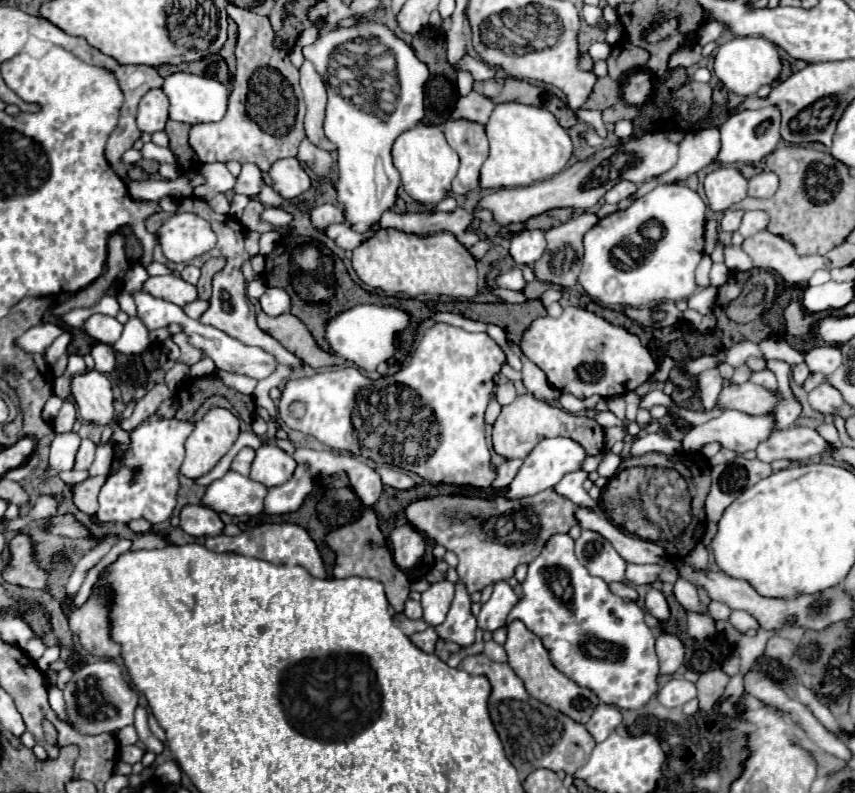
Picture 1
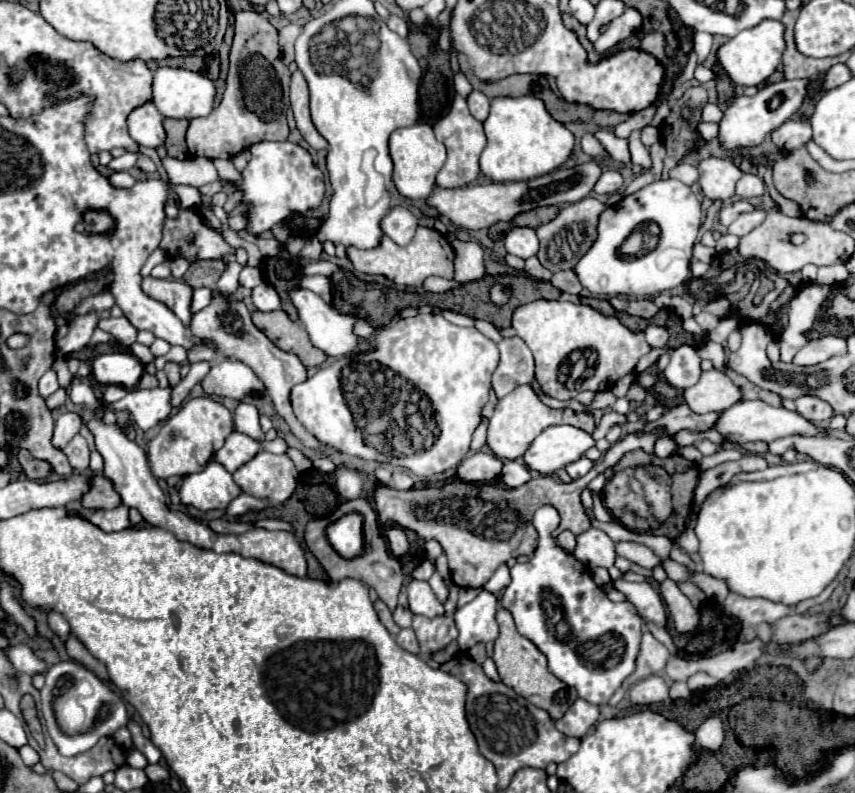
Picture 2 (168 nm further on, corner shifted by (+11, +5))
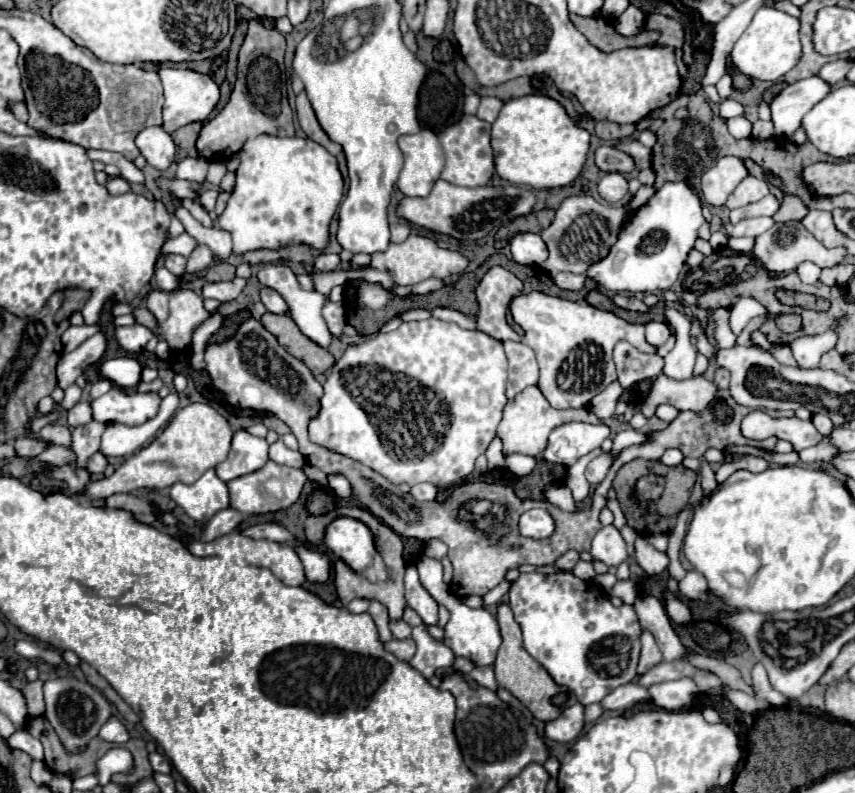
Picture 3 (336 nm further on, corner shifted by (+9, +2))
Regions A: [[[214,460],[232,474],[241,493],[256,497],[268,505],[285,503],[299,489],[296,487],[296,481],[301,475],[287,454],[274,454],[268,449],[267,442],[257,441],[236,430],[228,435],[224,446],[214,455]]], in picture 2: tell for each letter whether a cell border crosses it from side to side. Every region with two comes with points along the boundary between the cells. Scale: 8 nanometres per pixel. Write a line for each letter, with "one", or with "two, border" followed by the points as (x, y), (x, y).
A: two, border (267, 449), (257, 452), (233, 474)

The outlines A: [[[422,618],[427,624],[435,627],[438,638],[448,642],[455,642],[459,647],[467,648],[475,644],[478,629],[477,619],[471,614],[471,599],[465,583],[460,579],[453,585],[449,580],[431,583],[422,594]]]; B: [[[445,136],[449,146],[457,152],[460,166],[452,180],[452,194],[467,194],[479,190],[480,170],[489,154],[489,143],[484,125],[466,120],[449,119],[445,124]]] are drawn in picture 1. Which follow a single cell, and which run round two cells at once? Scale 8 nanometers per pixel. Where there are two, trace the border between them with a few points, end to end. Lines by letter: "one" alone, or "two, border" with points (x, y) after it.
A: two, border (454, 584), (454, 594), (446, 616), (435, 627)
B: one

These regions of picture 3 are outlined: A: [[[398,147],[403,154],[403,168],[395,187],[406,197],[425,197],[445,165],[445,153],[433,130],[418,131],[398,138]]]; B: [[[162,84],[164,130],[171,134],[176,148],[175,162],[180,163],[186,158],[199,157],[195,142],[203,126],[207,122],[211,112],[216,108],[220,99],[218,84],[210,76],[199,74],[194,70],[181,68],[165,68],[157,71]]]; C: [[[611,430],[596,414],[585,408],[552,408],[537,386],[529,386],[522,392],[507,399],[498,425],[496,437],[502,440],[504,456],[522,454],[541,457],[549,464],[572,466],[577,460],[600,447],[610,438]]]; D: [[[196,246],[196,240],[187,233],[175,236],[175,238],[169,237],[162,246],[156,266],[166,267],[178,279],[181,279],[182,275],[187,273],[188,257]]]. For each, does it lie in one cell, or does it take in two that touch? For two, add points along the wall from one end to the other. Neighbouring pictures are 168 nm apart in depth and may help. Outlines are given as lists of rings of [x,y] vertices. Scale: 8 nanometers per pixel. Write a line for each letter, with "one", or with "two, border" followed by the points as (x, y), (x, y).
A: one
B: two, border (202, 123), (200, 121), (186, 123), (178, 127), (171, 134)
C: two, border (601, 422), (587, 423), (574, 420), (558, 425), (548, 435), (541, 456)
D: two, border (187, 257), (180, 254), (169, 254), (164, 259), (164, 265)

